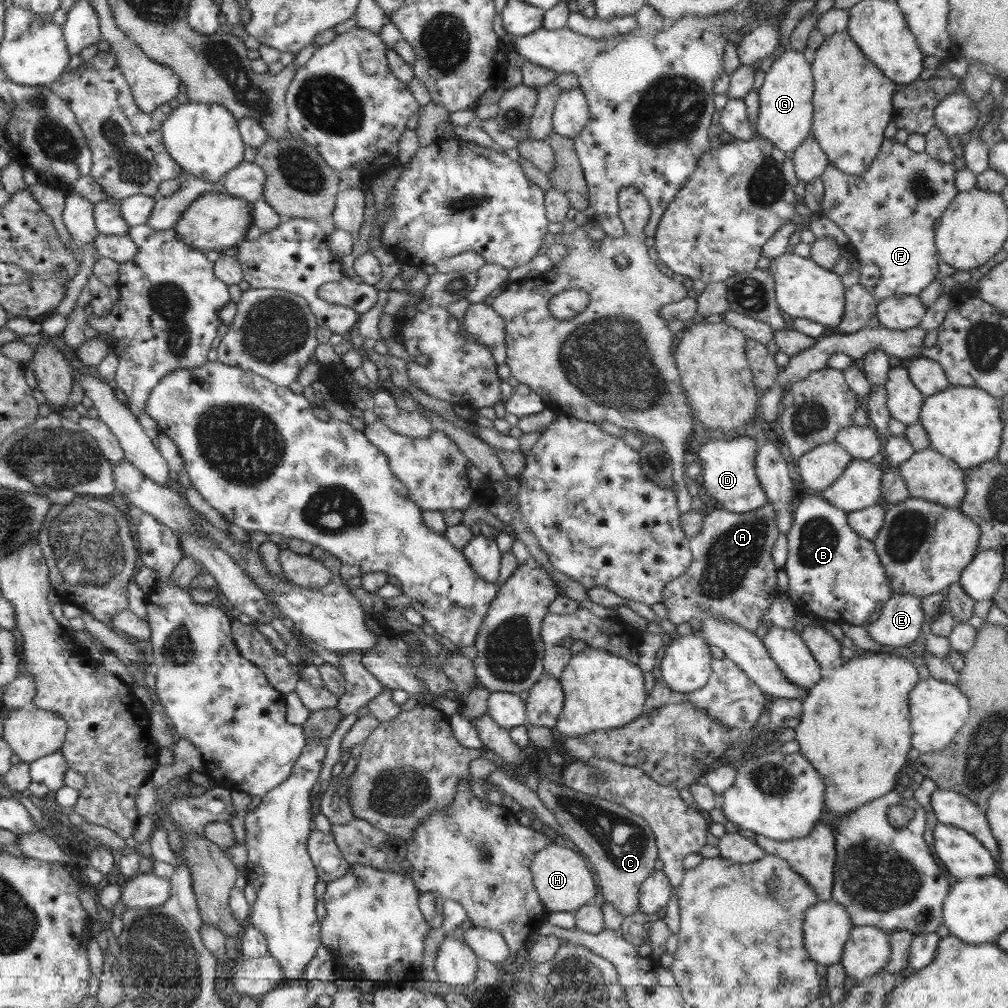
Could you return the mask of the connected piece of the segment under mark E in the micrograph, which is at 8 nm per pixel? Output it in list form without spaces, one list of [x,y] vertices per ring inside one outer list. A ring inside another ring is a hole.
[[[910,594],[893,595],[871,623],[866,630],[876,643],[894,648],[909,646],[925,623],[923,602]]]

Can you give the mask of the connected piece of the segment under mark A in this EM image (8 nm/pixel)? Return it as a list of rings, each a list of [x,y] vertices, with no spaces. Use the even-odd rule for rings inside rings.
[[[767,501],[759,509],[747,513],[733,513],[724,508],[715,506],[704,515],[704,522],[700,532],[689,538],[689,548],[692,553],[692,562],[688,569],[678,579],[673,579],[664,586],[662,604],[668,609],[670,623],[678,626],[682,623],[697,623],[703,614],[714,614],[721,618],[728,618],[736,622],[741,628],[756,631],[767,616],[769,607],[780,594],[777,584],[779,568],[772,558],[772,548],[780,534],[776,523],[774,505]]]

